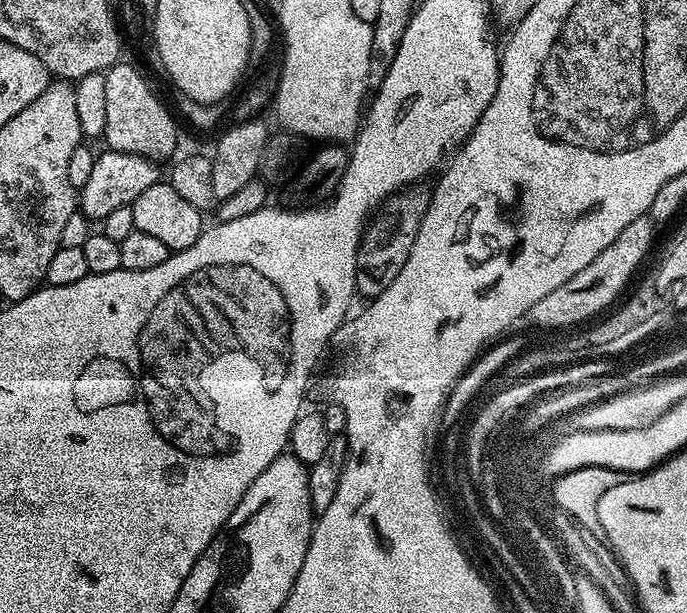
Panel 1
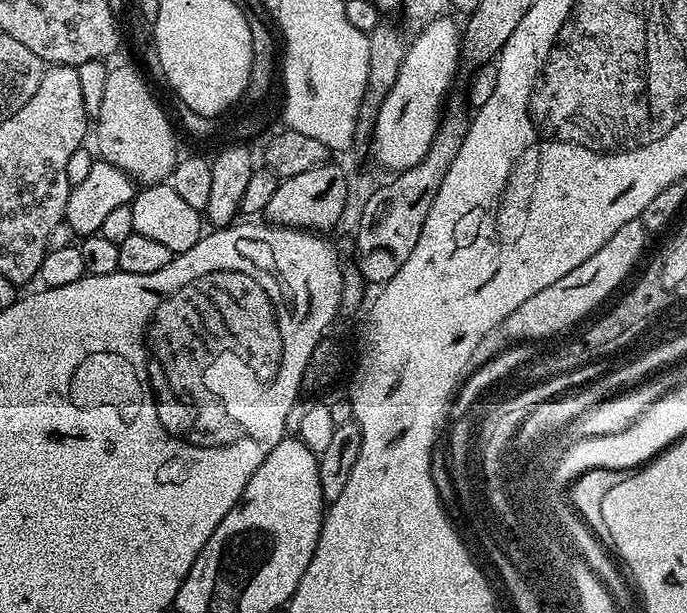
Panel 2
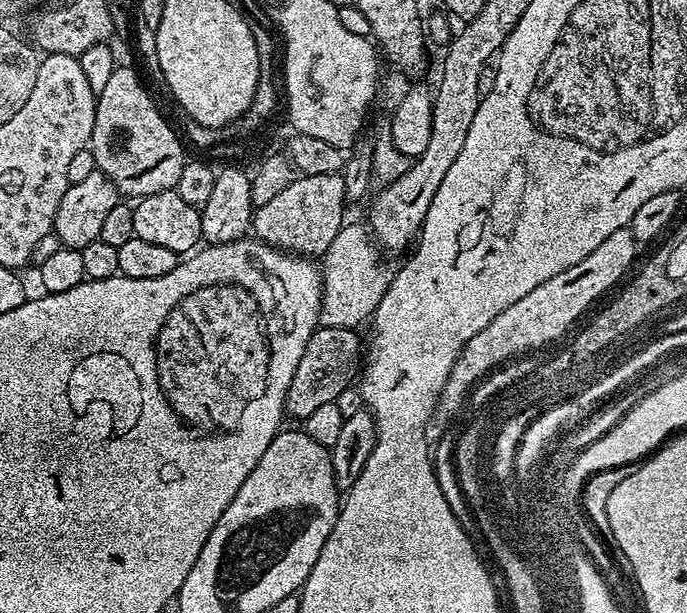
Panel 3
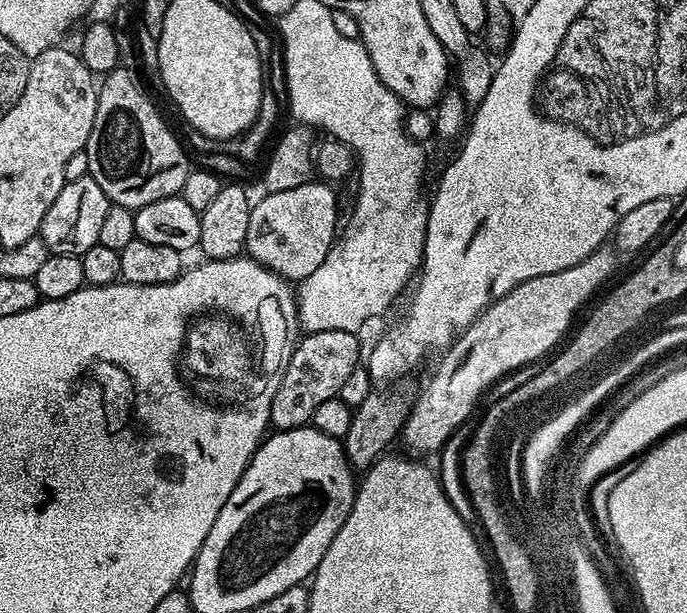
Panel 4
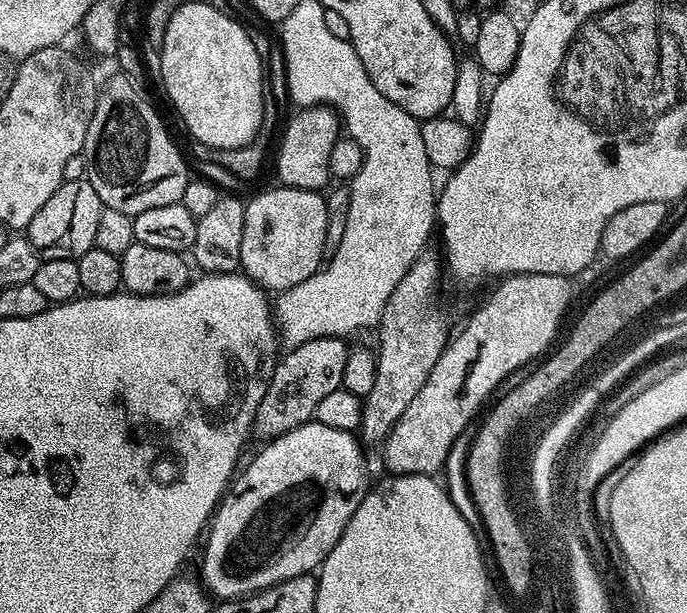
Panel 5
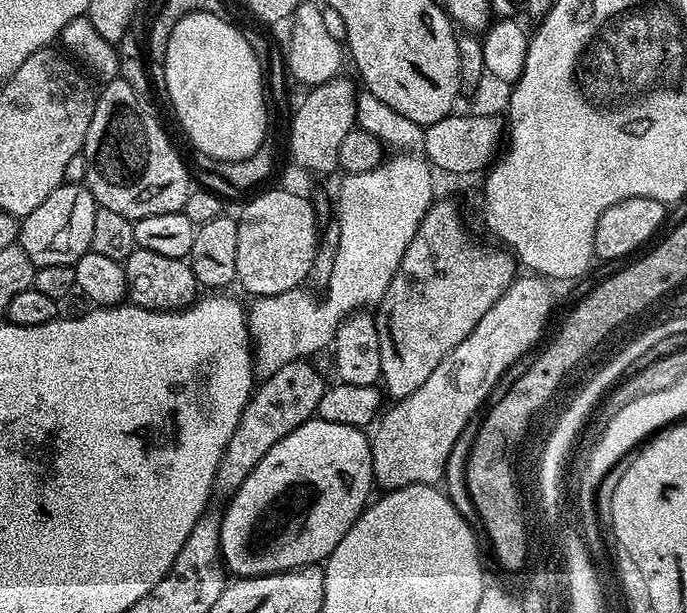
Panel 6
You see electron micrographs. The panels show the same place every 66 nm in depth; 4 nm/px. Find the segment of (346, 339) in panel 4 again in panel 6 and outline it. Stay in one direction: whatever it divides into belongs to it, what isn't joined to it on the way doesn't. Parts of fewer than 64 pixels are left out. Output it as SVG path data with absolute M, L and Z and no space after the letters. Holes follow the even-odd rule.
M304 358L292 360L282 370L267 377L264 385L253 391L252 399L244 407L242 418L232 435L232 441L224 451L224 462L218 466L215 491L231 494L242 486L242 482L258 466L258 462L286 434L290 434L298 426L316 416L318 402L322 402L322 394L326 381L320 377L318 369Z

